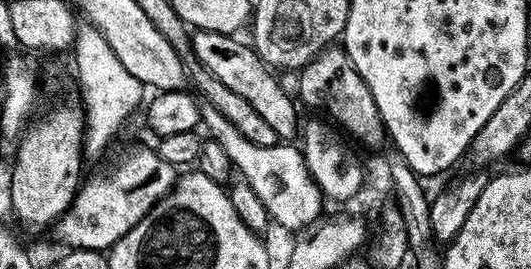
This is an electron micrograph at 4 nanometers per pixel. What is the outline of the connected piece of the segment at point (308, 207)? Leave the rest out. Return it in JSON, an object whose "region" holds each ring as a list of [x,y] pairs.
{"region":[[[201,105],[201,120],[204,128],[209,128],[208,136],[217,141],[219,147],[223,147],[226,157],[229,158],[230,166],[236,172],[238,169],[239,177],[245,180],[255,195],[259,197],[259,202],[266,209],[274,226],[285,231],[302,231],[310,228],[322,216],[323,194],[313,181],[312,175],[309,174],[308,167],[306,167],[302,157],[302,150],[296,144],[293,146],[293,143],[275,143],[271,147],[263,147],[251,143],[251,139],[243,139],[243,135],[239,135],[239,131],[235,131],[235,127],[231,127],[231,123],[227,123],[227,119],[223,119],[223,115],[219,115],[219,111],[215,111],[215,107],[210,105]]]}

